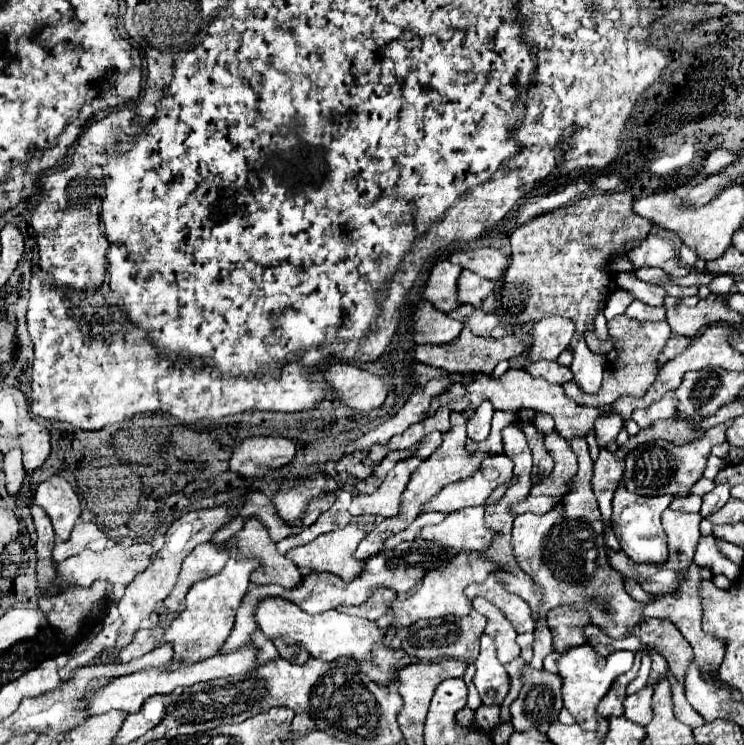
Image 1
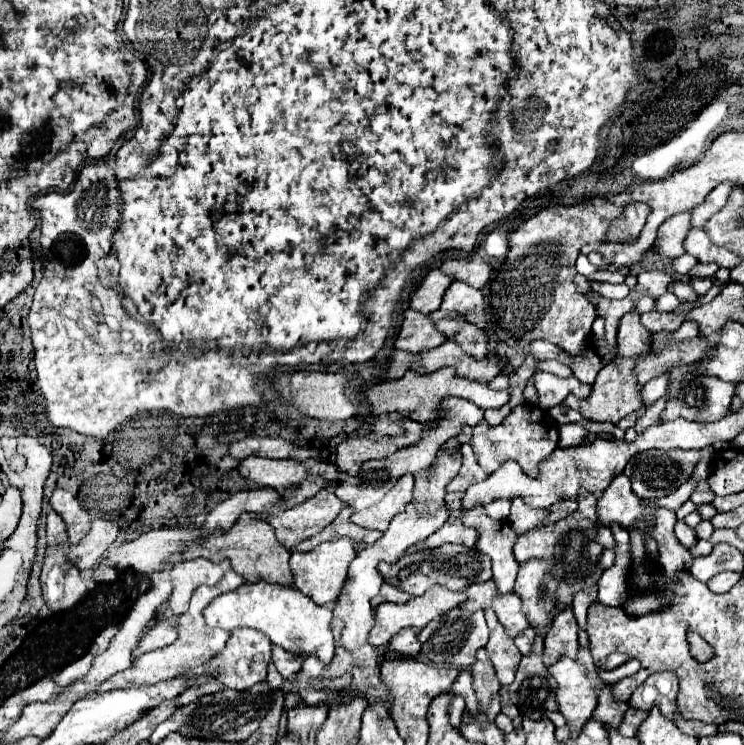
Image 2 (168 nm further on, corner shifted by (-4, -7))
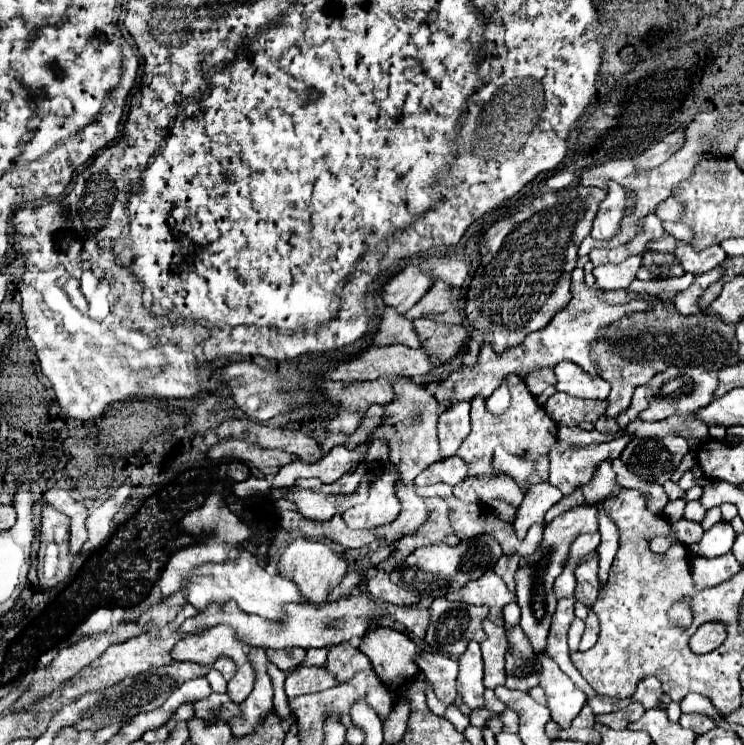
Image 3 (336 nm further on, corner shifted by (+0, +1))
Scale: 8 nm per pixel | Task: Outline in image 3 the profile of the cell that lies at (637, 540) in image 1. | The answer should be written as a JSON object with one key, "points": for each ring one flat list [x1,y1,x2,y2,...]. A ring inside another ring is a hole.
{"points":[[605,462,601,464,601,468,597,468,593,482,589,482,589,486,583,486,581,490,585,494,587,506,595,506,595,504,605,502,611,496,619,496,623,488,617,484,617,474,613,472,611,462]]}

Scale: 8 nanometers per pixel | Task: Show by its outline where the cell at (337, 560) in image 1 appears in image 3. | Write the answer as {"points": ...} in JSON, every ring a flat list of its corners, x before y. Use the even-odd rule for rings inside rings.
{"points":[[297,538,295,542,291,542,279,560,279,574,301,586,301,592,309,594,311,602,325,602,329,586,333,586,333,582,339,582,345,576,345,570,347,570,347,560,341,554,333,552,325,542,307,540,307,538]]}

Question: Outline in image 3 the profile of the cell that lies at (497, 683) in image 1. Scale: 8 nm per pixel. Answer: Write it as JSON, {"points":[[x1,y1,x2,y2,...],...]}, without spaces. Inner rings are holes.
{"points":[[469,642,467,650,459,656,457,692,463,696,463,704,467,704,469,708,485,708,483,658,477,642]]}

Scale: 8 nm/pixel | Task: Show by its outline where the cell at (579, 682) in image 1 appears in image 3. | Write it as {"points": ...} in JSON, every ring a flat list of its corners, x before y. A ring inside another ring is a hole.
{"points":[[539,654,539,658,543,666,539,686,545,690,551,718,561,728,569,728,573,718,585,706,587,696,573,684,573,680,557,666,557,662,551,656]]}

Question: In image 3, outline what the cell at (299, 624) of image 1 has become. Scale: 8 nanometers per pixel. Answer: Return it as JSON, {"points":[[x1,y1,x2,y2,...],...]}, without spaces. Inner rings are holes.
{"points":[[241,552,235,560,229,560,225,564,209,564,201,566,197,574,193,574,193,582,185,586,187,590,187,600,203,612,209,604,227,604,229,600,235,600,237,606,247,612,247,614,257,614,261,618,273,620,273,622,283,622,287,612,283,610,285,604,289,602,309,602,295,586,295,582,289,582,277,572,269,572,263,566,259,566,257,558,251,552]]}

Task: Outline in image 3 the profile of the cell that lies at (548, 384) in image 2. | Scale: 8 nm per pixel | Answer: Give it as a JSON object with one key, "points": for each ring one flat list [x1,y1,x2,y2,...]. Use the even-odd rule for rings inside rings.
{"points":[[559,362,555,366,555,390,565,392,575,398,607,398,609,384,603,378,589,378,579,366,573,362]]}

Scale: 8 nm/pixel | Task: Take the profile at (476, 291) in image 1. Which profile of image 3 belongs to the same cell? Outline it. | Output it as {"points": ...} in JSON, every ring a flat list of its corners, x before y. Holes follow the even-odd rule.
{"points":[[435,280,433,290,429,290,429,294,425,294,425,298,417,302,413,310,405,312,405,316,409,318,431,316,441,318,443,322,449,324,461,324,465,320,463,308,465,308,465,290,451,286,443,280]]}

